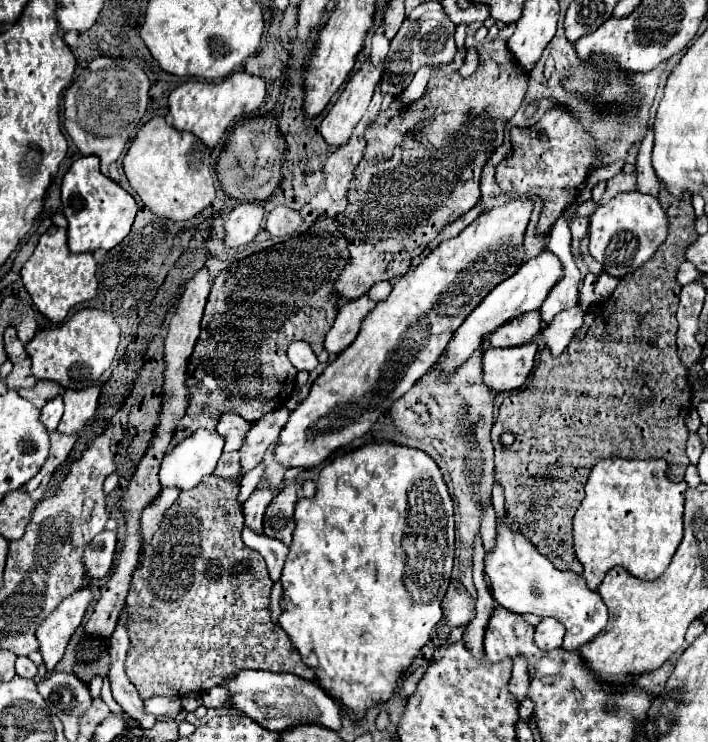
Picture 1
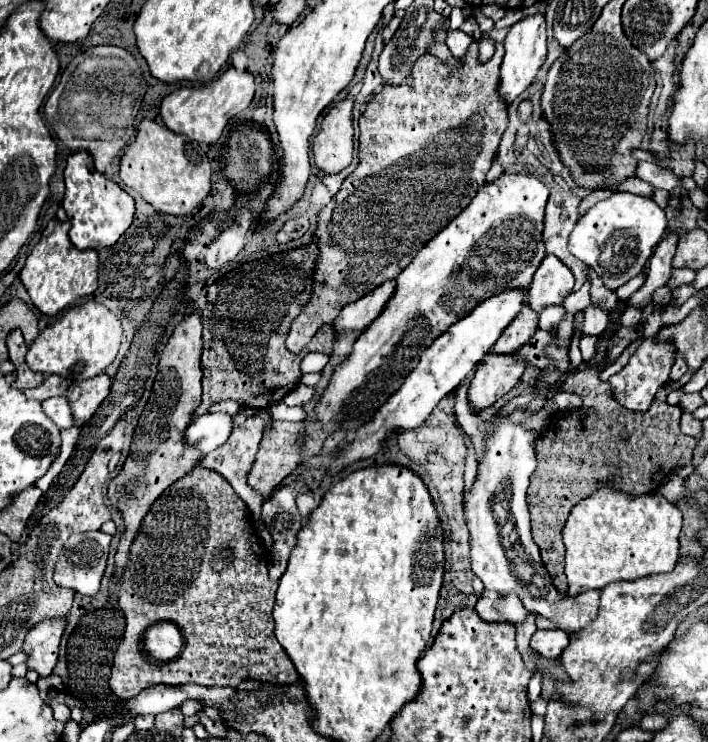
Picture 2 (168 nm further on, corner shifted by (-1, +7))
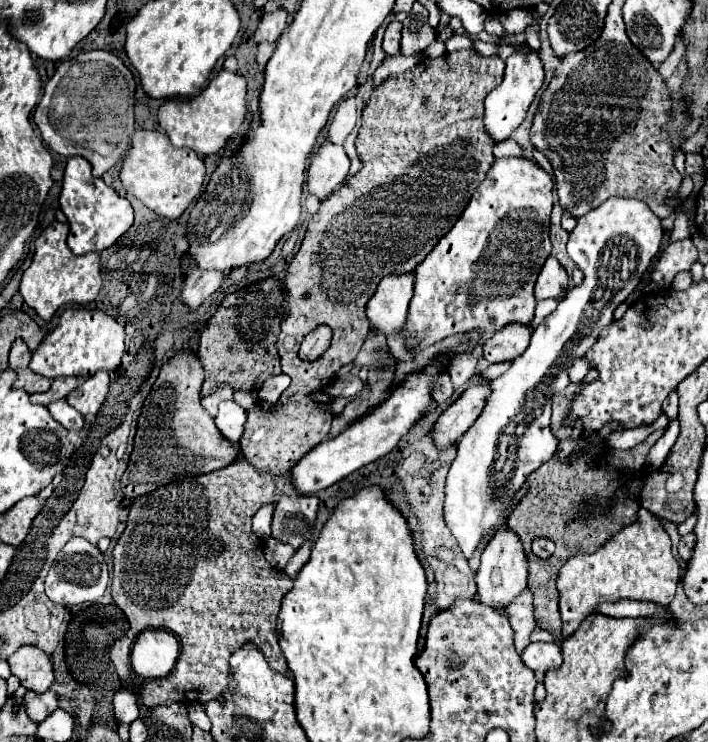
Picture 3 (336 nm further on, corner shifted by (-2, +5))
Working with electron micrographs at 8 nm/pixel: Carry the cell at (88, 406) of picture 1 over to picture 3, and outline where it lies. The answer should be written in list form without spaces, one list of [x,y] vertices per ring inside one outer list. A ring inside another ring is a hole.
[[[99,371],[87,381],[83,381],[75,391],[71,391],[67,397],[67,403],[83,415],[97,413],[103,399],[107,397],[107,391],[109,391],[109,373]]]

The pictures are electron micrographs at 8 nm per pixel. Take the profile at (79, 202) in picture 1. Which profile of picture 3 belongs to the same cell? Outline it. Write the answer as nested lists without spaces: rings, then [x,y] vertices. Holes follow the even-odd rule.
[[[71,157],[67,161],[59,205],[69,223],[67,245],[75,255],[85,255],[89,251],[99,253],[111,247],[133,225],[133,209],[129,201],[121,197],[113,187],[105,185],[103,179],[93,177],[91,165],[83,157]]]

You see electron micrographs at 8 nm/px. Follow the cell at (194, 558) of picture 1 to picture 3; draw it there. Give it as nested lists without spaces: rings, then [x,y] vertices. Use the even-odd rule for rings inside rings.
[[[241,459],[213,473],[171,481],[143,497],[137,497],[131,503],[125,531],[113,547],[111,595],[129,621],[129,631],[125,637],[109,645],[109,659],[115,665],[119,677],[129,681],[133,675],[129,663],[131,647],[141,631],[147,631],[149,627],[169,627],[169,621],[189,621],[189,629],[183,629],[183,653],[179,653],[175,669],[159,681],[147,681],[139,685],[141,701],[147,707],[157,707],[165,701],[207,703],[211,699],[219,699],[231,677],[229,655],[247,641],[255,643],[263,651],[271,669],[289,673],[277,641],[277,615],[283,597],[293,587],[293,581],[283,573],[283,569],[267,563],[263,555],[263,541],[251,529],[253,515],[263,505],[273,503],[273,491],[275,479],[271,475],[257,473],[247,463],[247,459]]]

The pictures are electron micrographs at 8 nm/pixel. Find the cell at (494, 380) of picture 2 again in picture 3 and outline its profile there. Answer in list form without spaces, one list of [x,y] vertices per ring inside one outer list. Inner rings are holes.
[[[477,379],[449,409],[443,411],[431,429],[435,447],[447,447],[451,443],[457,443],[457,439],[461,439],[463,433],[467,431],[467,427],[471,427],[471,423],[479,417],[487,401],[487,395],[489,383]]]

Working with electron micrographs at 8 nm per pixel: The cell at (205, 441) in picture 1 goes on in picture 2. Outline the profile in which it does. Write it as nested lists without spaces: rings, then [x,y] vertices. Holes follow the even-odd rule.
[[[206,413],[194,417],[184,433],[184,445],[208,455],[224,445],[232,433],[232,417],[226,413]]]

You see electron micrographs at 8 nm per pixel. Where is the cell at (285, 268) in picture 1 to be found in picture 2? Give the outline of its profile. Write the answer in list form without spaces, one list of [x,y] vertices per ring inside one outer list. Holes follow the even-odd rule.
[[[312,241],[304,247],[288,249],[282,253],[274,253],[256,261],[242,263],[222,277],[218,277],[210,287],[206,295],[206,305],[202,309],[202,403],[196,407],[196,415],[208,413],[208,409],[224,399],[234,399],[246,409],[264,409],[272,403],[282,401],[298,383],[300,383],[300,361],[310,351],[322,351],[326,355],[332,355],[332,329],[320,329],[314,339],[300,351],[290,353],[284,345],[290,323],[302,313],[306,301],[310,301],[310,293],[314,291],[314,265],[318,263],[318,243]]]

